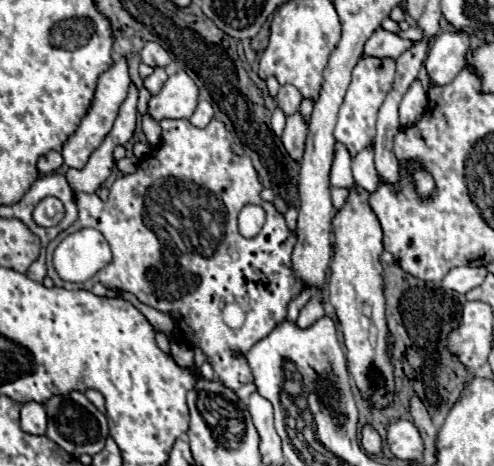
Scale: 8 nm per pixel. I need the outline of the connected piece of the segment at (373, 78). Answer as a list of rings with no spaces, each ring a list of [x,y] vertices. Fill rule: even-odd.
[[[362,56],[360,62],[356,64],[354,72],[352,72],[352,82],[350,82],[348,94],[344,98],[344,104],[340,108],[338,124],[336,124],[336,130],[334,130],[336,140],[346,144],[346,148],[350,150],[352,156],[356,156],[356,152],[360,152],[364,146],[374,142],[376,112],[378,112],[386,94],[392,88],[394,70],[396,70],[394,60],[376,60],[376,58],[370,58],[370,56]]]

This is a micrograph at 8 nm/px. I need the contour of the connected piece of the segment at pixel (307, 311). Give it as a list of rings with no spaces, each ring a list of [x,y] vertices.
[[[316,290],[314,296],[310,298],[310,302],[300,310],[300,316],[298,316],[298,320],[296,320],[296,326],[298,326],[298,328],[310,328],[314,322],[318,322],[320,318],[326,316],[326,310],[324,310],[326,306],[322,306],[320,302],[316,302],[316,300],[322,300],[322,298],[326,298],[324,292]]]

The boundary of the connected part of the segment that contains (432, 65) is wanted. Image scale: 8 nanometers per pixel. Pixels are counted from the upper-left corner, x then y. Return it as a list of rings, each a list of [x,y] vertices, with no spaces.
[[[440,32],[436,38],[434,38],[434,44],[430,46],[430,52],[428,52],[428,58],[424,62],[426,70],[428,70],[428,76],[430,76],[430,82],[436,84],[436,86],[446,86],[450,84],[458,74],[460,70],[466,66],[464,60],[468,56],[468,34],[464,32]]]

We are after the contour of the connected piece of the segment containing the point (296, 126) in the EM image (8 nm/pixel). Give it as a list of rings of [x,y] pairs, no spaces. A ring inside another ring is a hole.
[[[294,112],[292,116],[286,118],[286,128],[284,128],[284,134],[282,134],[282,144],[284,144],[286,152],[294,160],[300,160],[300,156],[304,154],[306,134],[308,134],[308,126],[306,126],[306,120],[302,118],[300,112]]]

